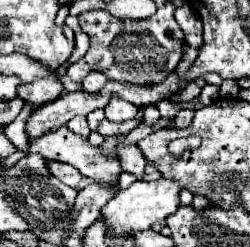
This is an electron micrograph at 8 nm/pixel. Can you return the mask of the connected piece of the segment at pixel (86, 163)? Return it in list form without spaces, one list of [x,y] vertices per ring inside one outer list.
[[[67,127],[47,131],[35,139],[29,137],[29,153],[39,153],[49,161],[69,163],[93,181],[111,181],[111,177],[117,181],[121,173],[117,159],[101,155],[97,147],[91,147],[87,139],[73,135]]]

